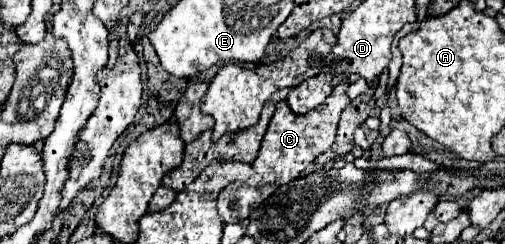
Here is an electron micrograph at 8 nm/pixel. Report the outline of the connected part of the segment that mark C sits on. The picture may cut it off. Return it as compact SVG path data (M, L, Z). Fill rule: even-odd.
M342 82L334 86L332 94L314 110L308 114L294 114L286 100L276 102L276 112L268 124L268 130L264 134L260 152L256 160L252 162L252 168L256 174L248 182L230 182L218 196L218 212L224 222L244 222L254 208L258 208L280 184L290 182L292 178L298 178L302 170L314 162L314 158L322 152L326 152L336 136L336 126L338 126L338 116L350 102L346 98L348 84Z

